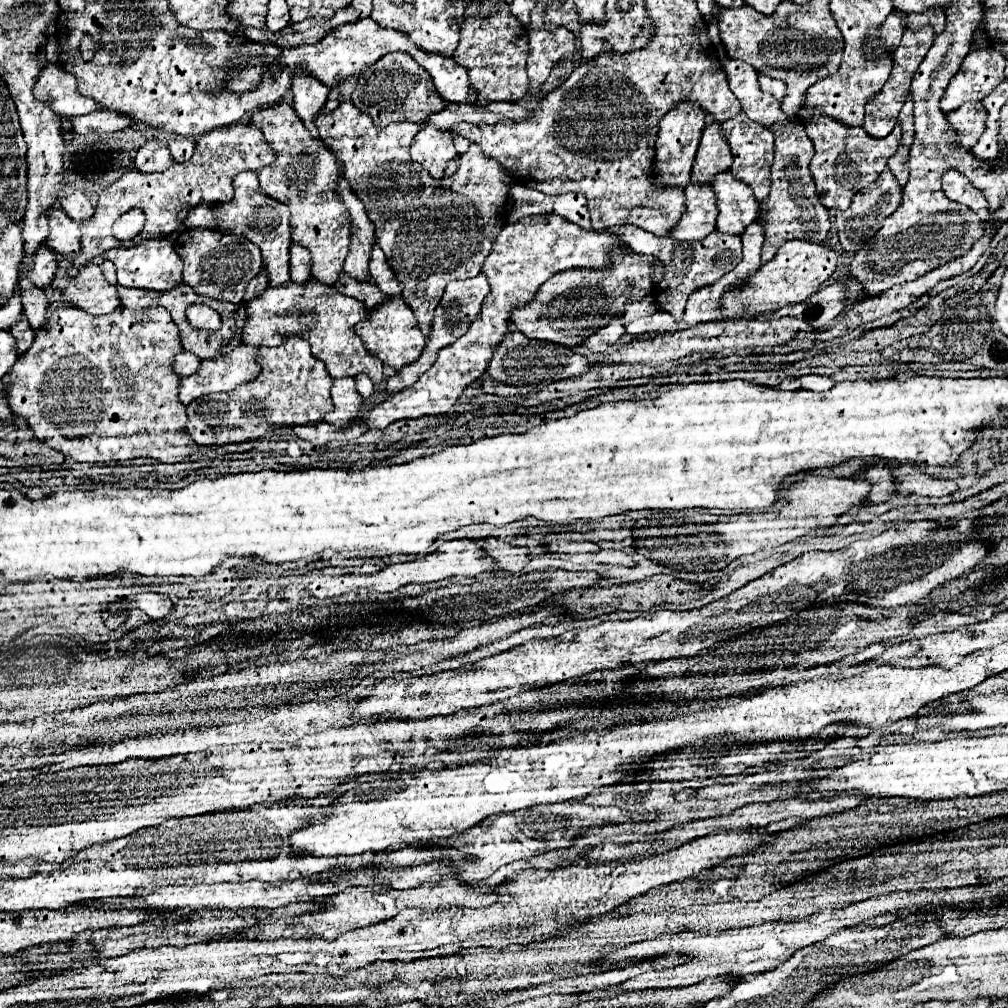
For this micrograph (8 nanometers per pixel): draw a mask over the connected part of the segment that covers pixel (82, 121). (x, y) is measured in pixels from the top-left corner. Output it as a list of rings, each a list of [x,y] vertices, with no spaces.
[[[98,110],[84,116],[70,116],[68,120],[72,124],[72,130],[70,130],[72,136],[88,134],[88,132],[116,132],[134,124],[132,118],[122,116],[120,112],[110,112],[110,110]]]

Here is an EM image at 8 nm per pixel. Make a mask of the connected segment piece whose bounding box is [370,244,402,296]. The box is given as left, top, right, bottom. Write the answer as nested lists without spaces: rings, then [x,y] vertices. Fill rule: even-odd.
[[[374,244],[372,248],[372,256],[370,256],[370,274],[372,280],[376,282],[376,286],[386,294],[386,296],[398,296],[402,292],[402,284],[396,280],[394,272],[390,270],[386,256],[382,252],[382,248],[378,244]]]

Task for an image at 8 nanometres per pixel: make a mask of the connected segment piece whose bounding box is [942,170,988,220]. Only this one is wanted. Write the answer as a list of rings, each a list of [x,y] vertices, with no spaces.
[[[956,170],[944,172],[942,190],[946,192],[946,196],[950,200],[966,204],[968,208],[974,208],[974,212],[980,216],[980,220],[988,218],[988,204],[986,204],[984,196],[960,172],[956,172]]]

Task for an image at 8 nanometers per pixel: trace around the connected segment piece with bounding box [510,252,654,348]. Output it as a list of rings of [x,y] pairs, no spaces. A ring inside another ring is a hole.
[[[614,252],[614,268],[612,270],[584,270],[576,268],[570,272],[558,272],[550,280],[538,288],[534,300],[524,304],[522,308],[514,308],[510,312],[510,324],[534,340],[556,342],[562,346],[574,348],[584,342],[592,332],[584,332],[588,328],[598,330],[606,326],[614,316],[622,314],[624,302],[640,300],[648,292],[652,292],[654,284],[650,280],[650,264],[654,258],[640,258],[634,252]],[[580,334],[582,338],[568,338]]]

